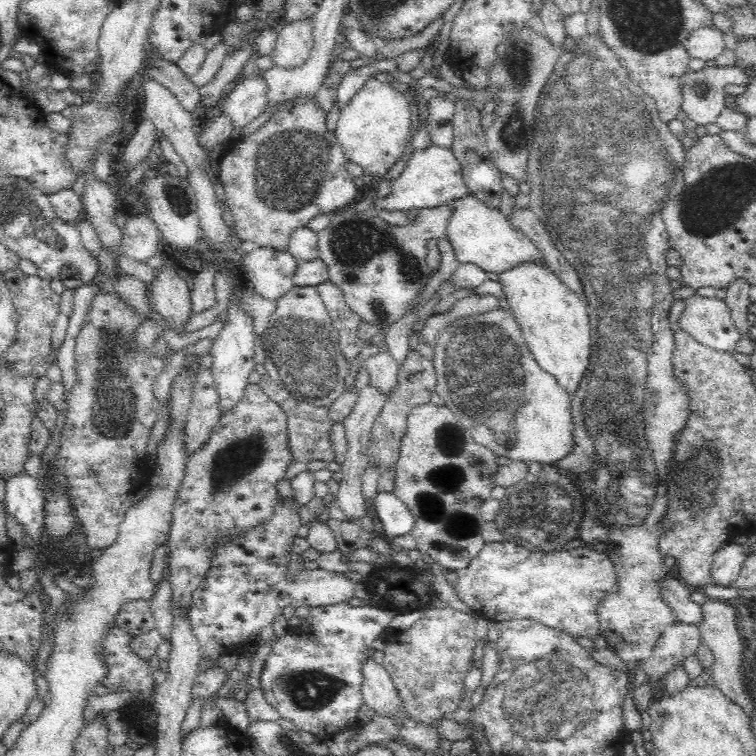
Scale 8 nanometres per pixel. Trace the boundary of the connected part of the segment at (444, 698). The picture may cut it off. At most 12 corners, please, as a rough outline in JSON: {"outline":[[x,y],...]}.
{"outline":[[432,607],[384,652],[406,713],[430,726],[462,698],[474,618]]}

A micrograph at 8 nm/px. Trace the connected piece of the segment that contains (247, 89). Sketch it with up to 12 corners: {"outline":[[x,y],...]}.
{"outline":[[241,78],[216,113],[232,123],[233,137],[261,116],[266,83]]}

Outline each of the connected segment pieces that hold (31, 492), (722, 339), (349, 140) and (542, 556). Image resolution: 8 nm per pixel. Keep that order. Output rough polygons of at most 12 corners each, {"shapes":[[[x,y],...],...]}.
{"shapes":[[[14,472],[4,479],[8,516],[38,542],[45,516],[38,478]],[[692,296],[677,328],[733,352],[741,334],[720,298]],[[369,78],[335,136],[366,180],[384,179],[413,133],[403,93]],[[486,543],[454,594],[476,616],[601,637],[593,548]]]}

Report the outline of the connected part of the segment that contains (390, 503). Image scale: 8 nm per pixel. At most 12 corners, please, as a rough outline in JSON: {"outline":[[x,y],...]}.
{"outline":[[393,492],[370,505],[390,539],[410,534],[415,519]]}

